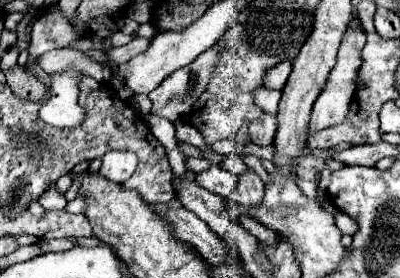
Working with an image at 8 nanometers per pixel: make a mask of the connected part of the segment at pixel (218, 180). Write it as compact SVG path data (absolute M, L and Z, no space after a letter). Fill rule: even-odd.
M210 165L208 171L196 173L196 183L224 199L230 197L232 191L236 189L236 177L218 165Z

